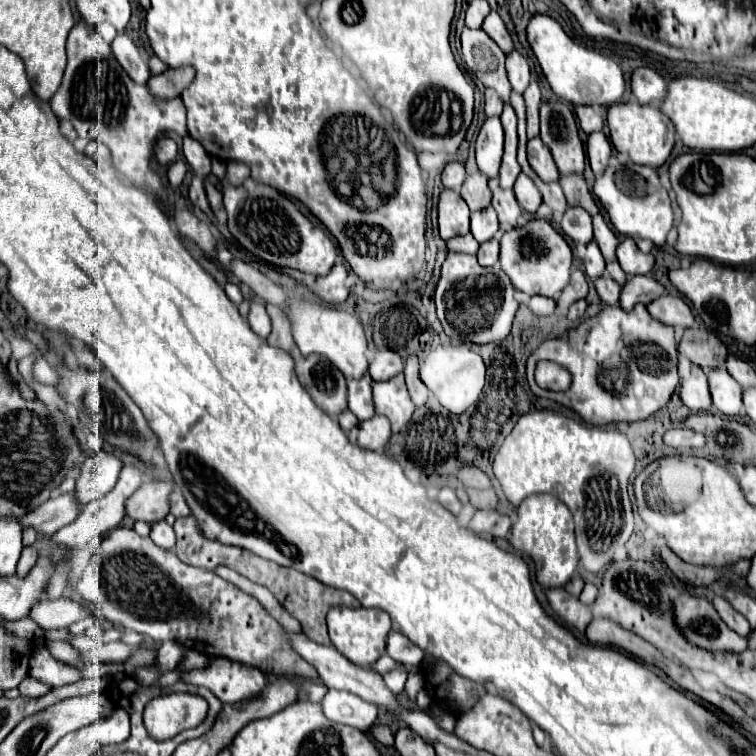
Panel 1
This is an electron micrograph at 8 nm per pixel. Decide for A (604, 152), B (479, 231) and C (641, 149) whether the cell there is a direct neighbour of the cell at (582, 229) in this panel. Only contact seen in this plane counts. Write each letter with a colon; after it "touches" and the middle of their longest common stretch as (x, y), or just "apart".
A: apart
B: apart
C: apart

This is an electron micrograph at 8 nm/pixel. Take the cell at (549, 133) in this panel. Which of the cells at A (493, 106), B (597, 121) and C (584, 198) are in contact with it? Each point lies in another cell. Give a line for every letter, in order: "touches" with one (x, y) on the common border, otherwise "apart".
A: apart
B: touches (575, 116)
C: touches (571, 173)

